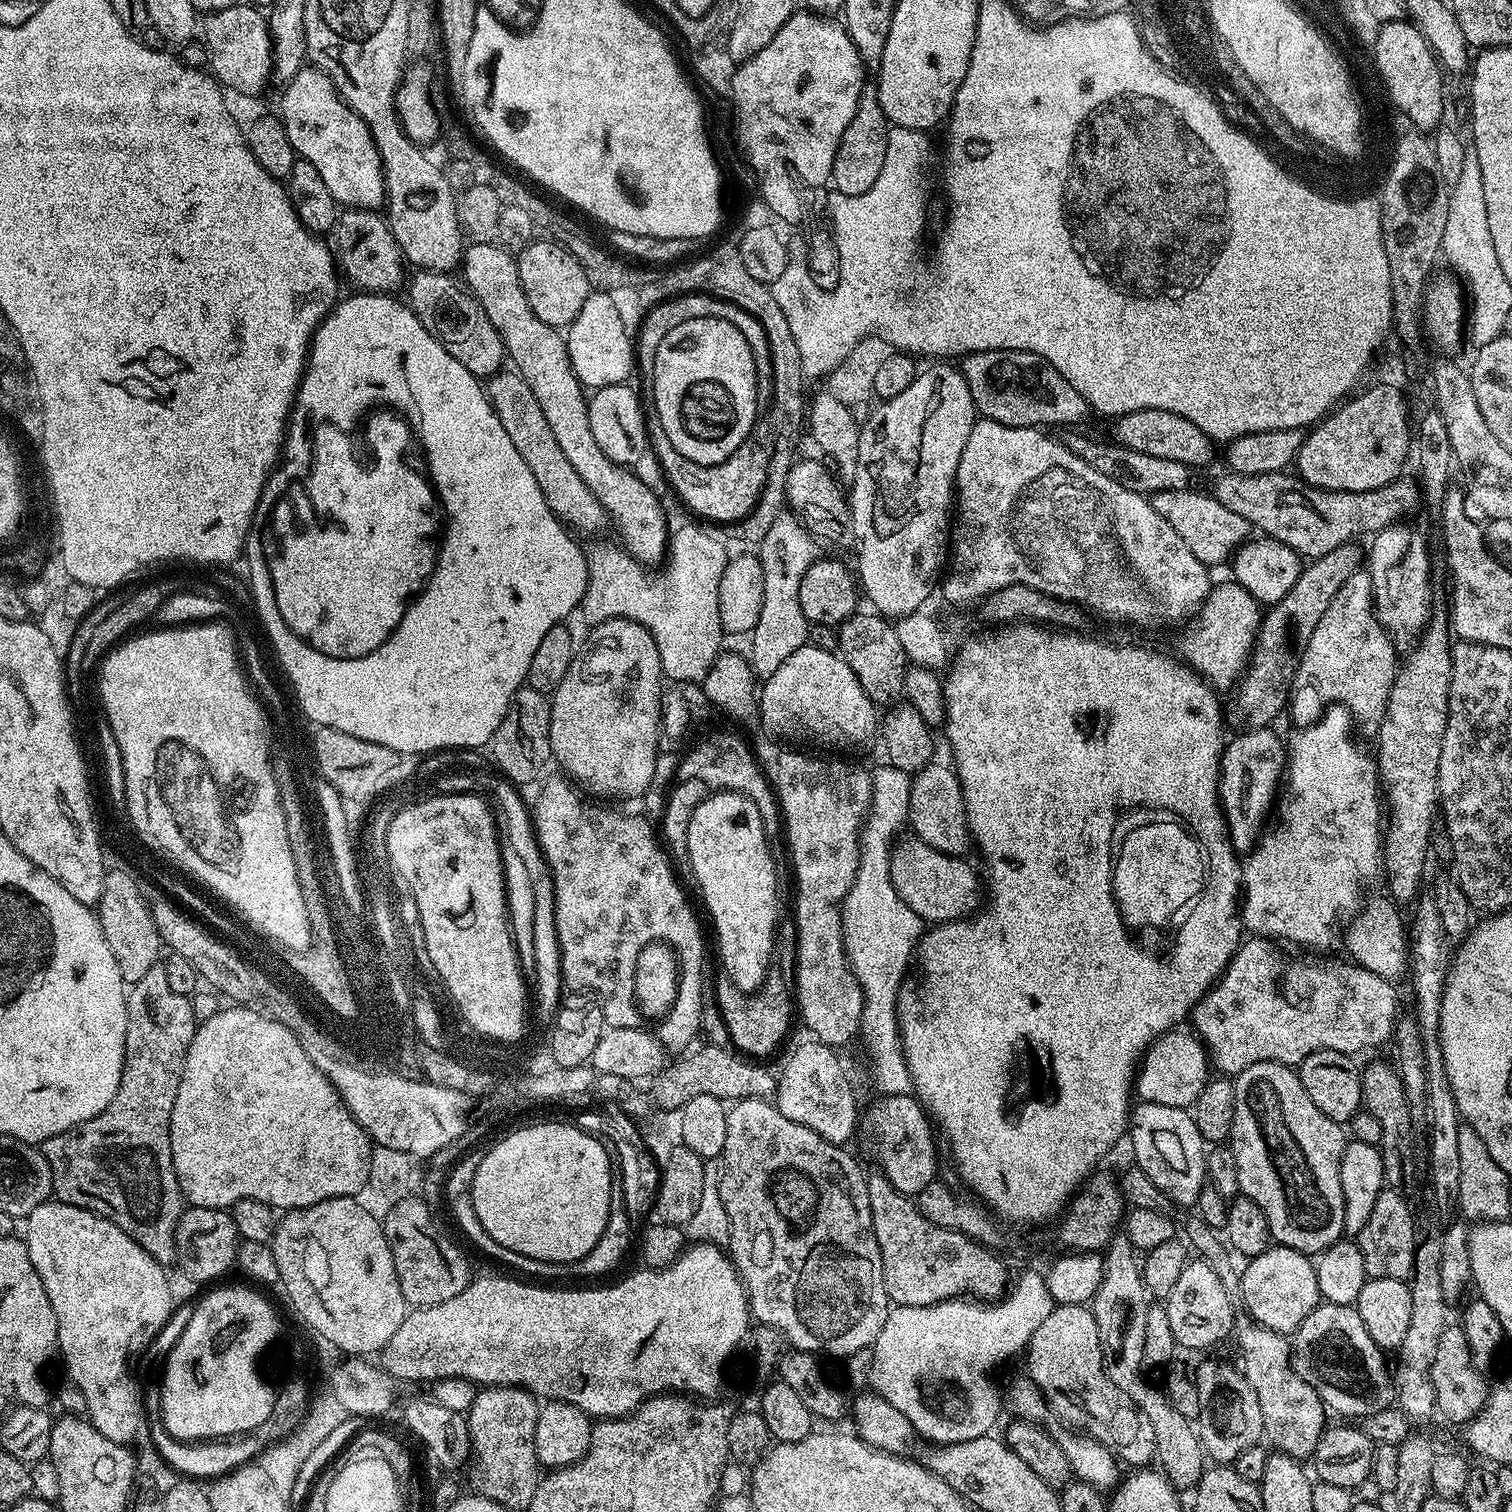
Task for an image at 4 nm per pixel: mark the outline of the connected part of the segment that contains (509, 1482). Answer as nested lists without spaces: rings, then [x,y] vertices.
[[[488,1386],[477,1391],[466,1414],[468,1437],[472,1443],[466,1473],[475,1495],[498,1502],[506,1510],[527,1509],[542,1479],[542,1466],[534,1454],[537,1411],[537,1397],[524,1388]]]

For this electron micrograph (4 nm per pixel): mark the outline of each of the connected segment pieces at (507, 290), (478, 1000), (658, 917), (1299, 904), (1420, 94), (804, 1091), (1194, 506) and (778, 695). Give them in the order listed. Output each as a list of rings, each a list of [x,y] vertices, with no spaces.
[[[472,242],[464,249],[463,268],[462,279],[482,310],[486,310],[486,318],[490,318],[494,330],[498,330],[511,367],[520,373],[530,390],[534,390],[534,398],[538,398],[538,406],[542,406],[542,414],[555,441],[582,482],[593,492],[594,498],[598,498],[614,528],[616,524],[620,531],[618,540],[624,551],[640,564],[659,565],[665,559],[670,544],[668,520],[660,509],[660,500],[646,481],[639,480],[632,473],[635,471],[606,458],[606,454],[602,454],[602,446],[594,442],[588,417],[588,396],[570,366],[568,341],[561,329],[546,326],[546,322],[530,310],[530,302],[526,302],[526,294],[522,290],[522,278],[518,278],[516,256],[498,244]]]
[[[435,794],[429,800],[420,800],[417,804],[409,803],[404,806],[390,822],[388,830],[388,856],[395,875],[411,890],[414,902],[417,903],[418,918],[424,923],[426,929],[426,943],[432,951],[434,966],[440,968],[442,982],[448,983],[448,988],[455,993],[458,1006],[472,1019],[473,1024],[486,1029],[497,1038],[510,1038],[516,1032],[521,1032],[520,986],[514,978],[514,965],[512,965],[512,930],[508,927],[509,897],[504,897],[504,872],[506,865],[500,860],[501,837],[498,835],[498,824],[492,821],[492,812],[488,804],[479,794],[443,795]]]
[[[548,784],[544,800],[540,800],[540,812],[537,812],[532,822],[536,841],[544,852],[544,861],[552,869],[563,983],[572,987],[569,989],[587,990],[595,994],[603,1007],[607,1027],[641,1027],[630,1002],[632,966],[622,966],[626,944],[636,948],[688,946],[688,950],[706,950],[706,940],[700,937],[700,924],[676,881],[677,873],[669,853],[662,847],[658,836],[652,833],[650,821],[632,816],[627,811],[618,817],[608,812],[599,812],[596,808],[584,808],[584,804],[576,804],[576,796],[572,796],[564,784]]]
[[[1328,706],[1323,709],[1324,717],[1300,728],[1292,737],[1286,740],[1286,779],[1282,784],[1282,791],[1278,796],[1278,810],[1280,806],[1280,821],[1276,828],[1263,833],[1256,845],[1243,857],[1244,880],[1242,879],[1242,924],[1249,928],[1252,936],[1262,936],[1273,942],[1285,940],[1288,944],[1301,944],[1304,948],[1328,948],[1336,940],[1335,924],[1343,920],[1351,921],[1361,911],[1360,895],[1366,892],[1372,876],[1376,876],[1376,867],[1379,865],[1379,816],[1376,810],[1376,796],[1373,788],[1371,769],[1377,761],[1367,756],[1358,745],[1352,741],[1354,721],[1351,712],[1343,706]]]
[[[1407,19],[1381,23],[1378,30],[1379,49],[1374,56],[1374,68],[1384,84],[1391,107],[1410,118],[1413,126],[1428,134],[1441,127],[1446,91],[1445,73],[1442,71],[1436,53],[1430,50],[1426,38],[1416,29],[1415,23]]]
[[[811,1042],[812,1044],[800,1044],[792,1052],[792,1057],[784,1064],[784,1069],[779,1069],[774,1093],[774,1103],[790,1122],[798,1122],[814,1134],[818,1134],[826,1142],[831,1144],[847,1145],[847,1140],[858,1132],[858,1108],[856,1112],[856,1096],[852,1093],[852,1084],[840,1065],[840,1060],[835,1051],[827,1044]]]
[[[1191,487],[1180,490],[1162,490],[1152,494],[1150,502],[1154,506],[1154,510],[1158,510],[1158,514],[1162,514],[1162,518],[1166,518],[1166,522],[1170,522],[1170,526],[1176,531],[1178,538],[1182,538],[1182,542],[1186,542],[1190,554],[1194,554],[1194,558],[1198,558],[1198,562],[1215,566],[1215,564],[1222,563],[1223,560],[1224,563],[1231,561],[1236,549],[1249,539],[1250,525],[1246,522],[1246,518],[1242,518],[1242,514],[1234,514],[1234,510],[1226,510],[1226,506],[1222,506],[1222,502],[1218,502],[1216,497],[1207,491],[1204,491],[1205,493],[1194,491]]]
[[[809,642],[804,647],[794,650],[770,678],[763,681],[758,692],[758,720],[764,723],[764,728],[772,736],[780,740],[797,740],[797,745],[812,746],[817,744],[817,749],[837,748],[837,753],[848,754],[851,748],[864,748],[872,739],[878,736],[877,705],[867,696],[862,683],[855,676],[844,657],[835,651],[826,648],[817,648]]]

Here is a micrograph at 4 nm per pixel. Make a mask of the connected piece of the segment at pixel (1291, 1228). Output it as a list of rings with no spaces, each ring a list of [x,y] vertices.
[[[1258,1062],[1246,1070],[1242,1070],[1234,1080],[1234,1114],[1233,1126],[1230,1135],[1230,1147],[1234,1154],[1234,1162],[1238,1162],[1238,1182],[1240,1192],[1249,1196],[1258,1206],[1262,1206],[1262,1214],[1266,1214],[1266,1222],[1270,1222],[1273,1241],[1277,1245],[1293,1248],[1305,1254],[1319,1254],[1325,1248],[1335,1244],[1337,1240],[1345,1235],[1344,1230],[1344,1199],[1342,1198],[1342,1178],[1340,1177],[1340,1163],[1346,1143],[1346,1132],[1339,1124],[1335,1124],[1314,1102],[1310,1102],[1310,1094],[1302,1090],[1302,1082],[1299,1075],[1289,1065],[1279,1064],[1278,1062]]]

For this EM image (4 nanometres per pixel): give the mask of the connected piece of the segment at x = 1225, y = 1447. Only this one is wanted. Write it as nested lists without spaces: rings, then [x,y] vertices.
[[[1204,1360],[1194,1368],[1194,1379],[1200,1407],[1200,1443],[1204,1445],[1205,1453],[1216,1459],[1213,1461],[1235,1462],[1242,1450],[1261,1443],[1265,1435],[1262,1406],[1258,1406],[1256,1388],[1250,1386],[1239,1367],[1232,1365],[1231,1368],[1220,1360]]]

